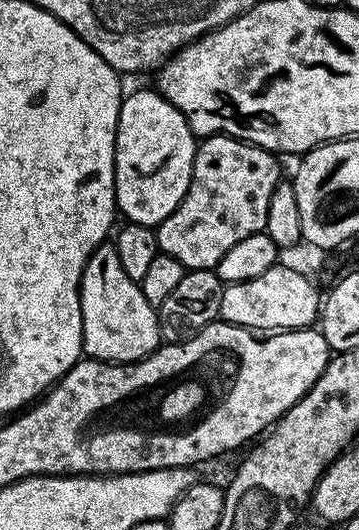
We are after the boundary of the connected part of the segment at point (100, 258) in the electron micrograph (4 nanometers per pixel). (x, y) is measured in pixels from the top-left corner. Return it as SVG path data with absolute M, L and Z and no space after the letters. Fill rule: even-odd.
M104 244L98 246L91 253L91 258L83 268L83 281L79 284L79 303L83 317L83 354L96 362L140 362L148 358L153 351L159 349L159 316L156 307L145 300L143 288L140 283L133 281L121 268L121 260L117 256L114 245Z

